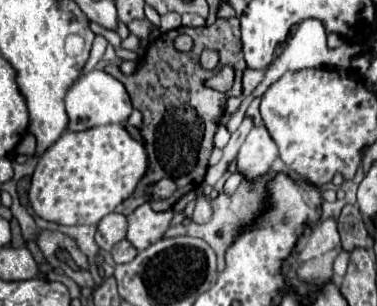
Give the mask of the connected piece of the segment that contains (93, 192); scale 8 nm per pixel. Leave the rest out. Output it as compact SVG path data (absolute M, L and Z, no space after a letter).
M121 124L97 126L87 132L65 132L47 148L33 172L29 204L43 220L65 226L91 226L127 200L147 170L147 154L141 142L129 136Z

